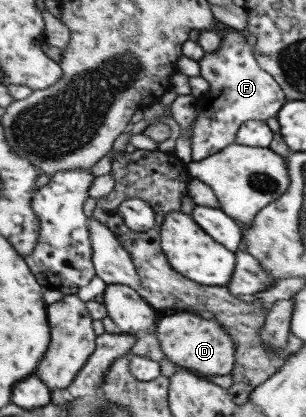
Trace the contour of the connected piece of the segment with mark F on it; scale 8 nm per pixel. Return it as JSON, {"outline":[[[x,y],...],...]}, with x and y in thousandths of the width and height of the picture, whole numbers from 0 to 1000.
{"outline":[[[729,65],[729,89],[712,115],[690,127],[667,125],[650,141],[650,182],[680,197],[676,233],[686,237],[680,254],[650,259],[647,278],[624,290],[618,312],[621,379],[627,386],[650,386],[683,376],[696,367],[722,362],[729,353],[765,341],[778,305],[807,288],[863,290],[879,281],[899,281],[912,261],[935,247],[938,237],[902,194],[846,161],[843,146],[824,127],[824,113],[801,101],[801,79],[781,72]]]}

